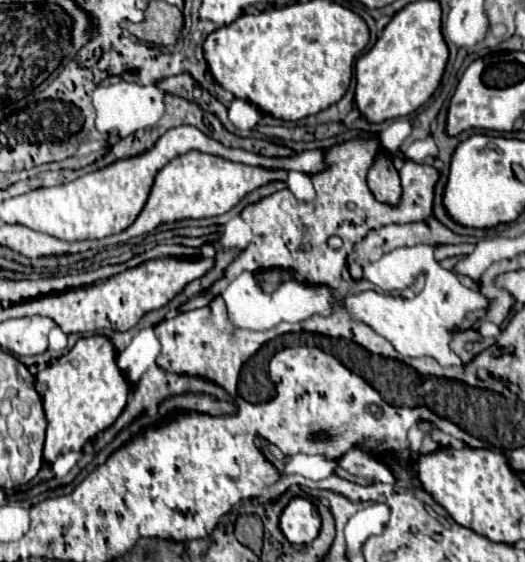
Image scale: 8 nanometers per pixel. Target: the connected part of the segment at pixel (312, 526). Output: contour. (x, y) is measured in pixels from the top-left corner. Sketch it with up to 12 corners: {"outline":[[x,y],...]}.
{"outline":[[293,498],[279,526],[289,542],[309,544],[321,530],[317,506]]}

